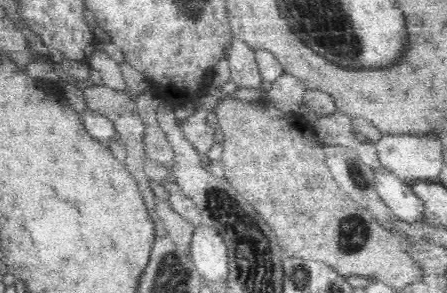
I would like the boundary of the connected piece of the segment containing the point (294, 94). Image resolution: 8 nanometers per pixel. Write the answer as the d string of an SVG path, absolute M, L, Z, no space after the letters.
M285 72L271 84L266 101L271 101L284 113L296 113L303 109L306 90L298 77Z

